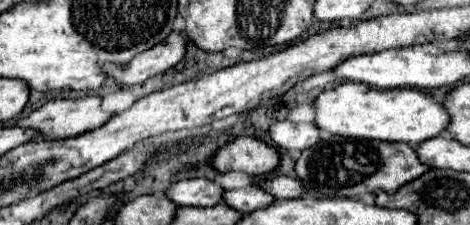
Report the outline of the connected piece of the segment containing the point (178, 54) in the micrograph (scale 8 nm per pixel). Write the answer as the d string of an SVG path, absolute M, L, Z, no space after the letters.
M171 32L171 36L161 44L155 44L153 48L137 54L131 60L131 66L127 64L123 68L115 68L113 64L109 64L105 72L119 84L143 84L147 78L163 74L175 64L179 64L185 58L185 52L187 52L185 36L181 32Z

